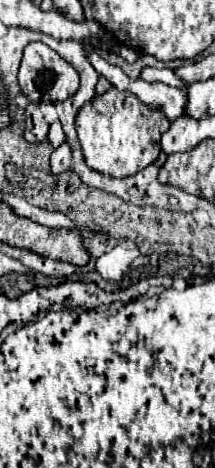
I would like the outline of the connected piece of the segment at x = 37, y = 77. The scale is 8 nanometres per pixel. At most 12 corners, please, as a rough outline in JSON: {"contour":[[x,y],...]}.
{"contour":[[26,46],[22,94],[36,104],[66,100],[78,72],[52,48]]}

